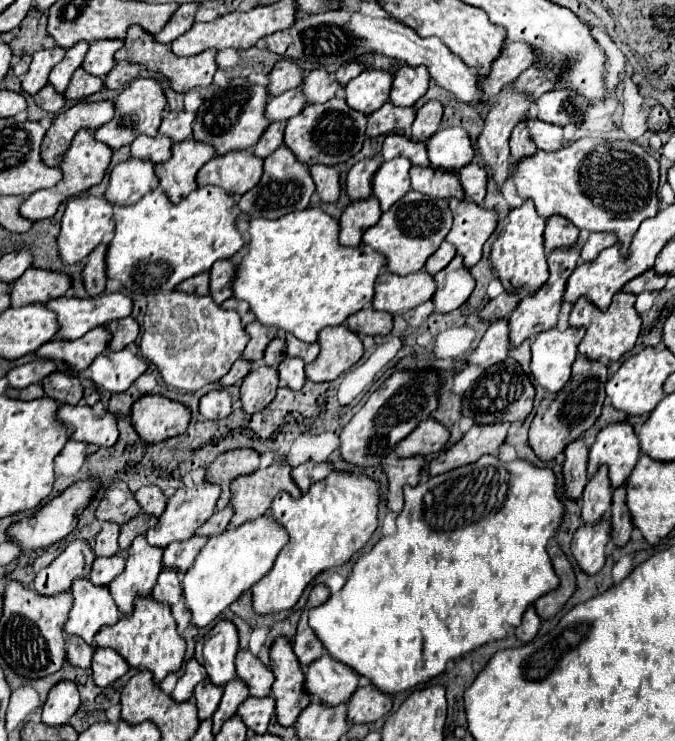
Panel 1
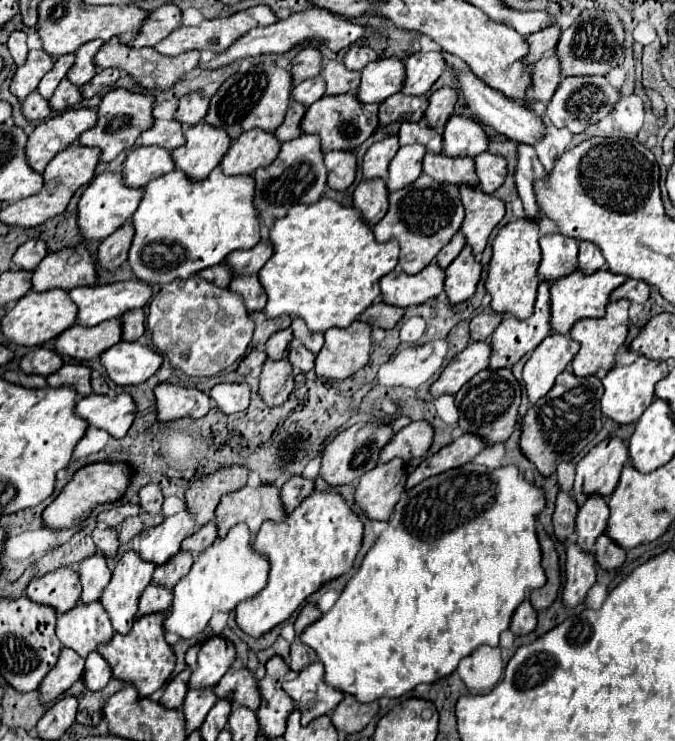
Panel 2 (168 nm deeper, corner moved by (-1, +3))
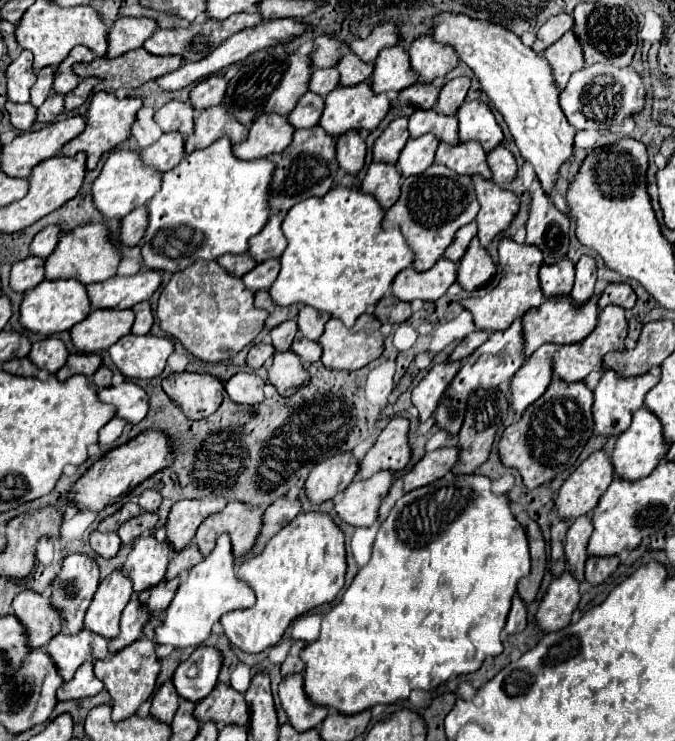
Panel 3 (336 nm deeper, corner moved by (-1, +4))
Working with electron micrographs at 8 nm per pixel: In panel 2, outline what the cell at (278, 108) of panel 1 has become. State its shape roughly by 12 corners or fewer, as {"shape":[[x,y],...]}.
{"shape":[[320,75],[292,89],[292,101],[310,107],[324,95]]}

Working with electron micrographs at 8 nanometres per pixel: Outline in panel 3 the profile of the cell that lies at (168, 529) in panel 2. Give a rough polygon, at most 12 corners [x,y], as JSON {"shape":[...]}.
{"shape":[[140,536],[122,566],[134,592],[162,582],[174,550]]}

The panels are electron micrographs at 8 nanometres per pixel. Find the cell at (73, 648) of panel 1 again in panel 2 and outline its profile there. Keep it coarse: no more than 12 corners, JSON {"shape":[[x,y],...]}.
{"shape":[[64,647],[38,687],[52,701],[82,677],[86,661]]}

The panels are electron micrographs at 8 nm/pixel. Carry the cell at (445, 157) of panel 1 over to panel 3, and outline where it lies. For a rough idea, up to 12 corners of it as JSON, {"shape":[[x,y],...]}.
{"shape":[[488,104],[458,110],[460,142],[478,140],[486,152],[504,134]]}

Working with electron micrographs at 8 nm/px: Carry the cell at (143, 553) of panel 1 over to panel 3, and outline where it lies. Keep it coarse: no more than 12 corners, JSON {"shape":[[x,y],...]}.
{"shape":[[120,572],[104,578],[84,628],[116,638],[132,582]]}

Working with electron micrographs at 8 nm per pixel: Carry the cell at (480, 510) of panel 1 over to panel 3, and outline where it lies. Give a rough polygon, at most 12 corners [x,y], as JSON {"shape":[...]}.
{"shape":[[480,474],[404,494],[300,652],[312,704],[502,652],[530,574]]}

